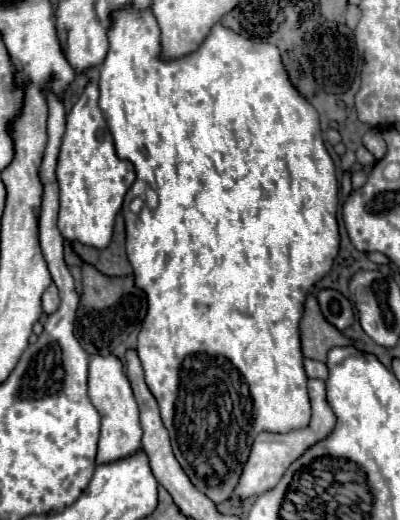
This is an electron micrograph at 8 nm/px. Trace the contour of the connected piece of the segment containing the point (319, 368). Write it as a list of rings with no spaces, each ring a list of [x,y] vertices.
[[[303,360],[303,366],[305,366],[305,372],[307,372],[307,378],[321,378],[321,380],[327,378],[327,366],[323,362]]]

